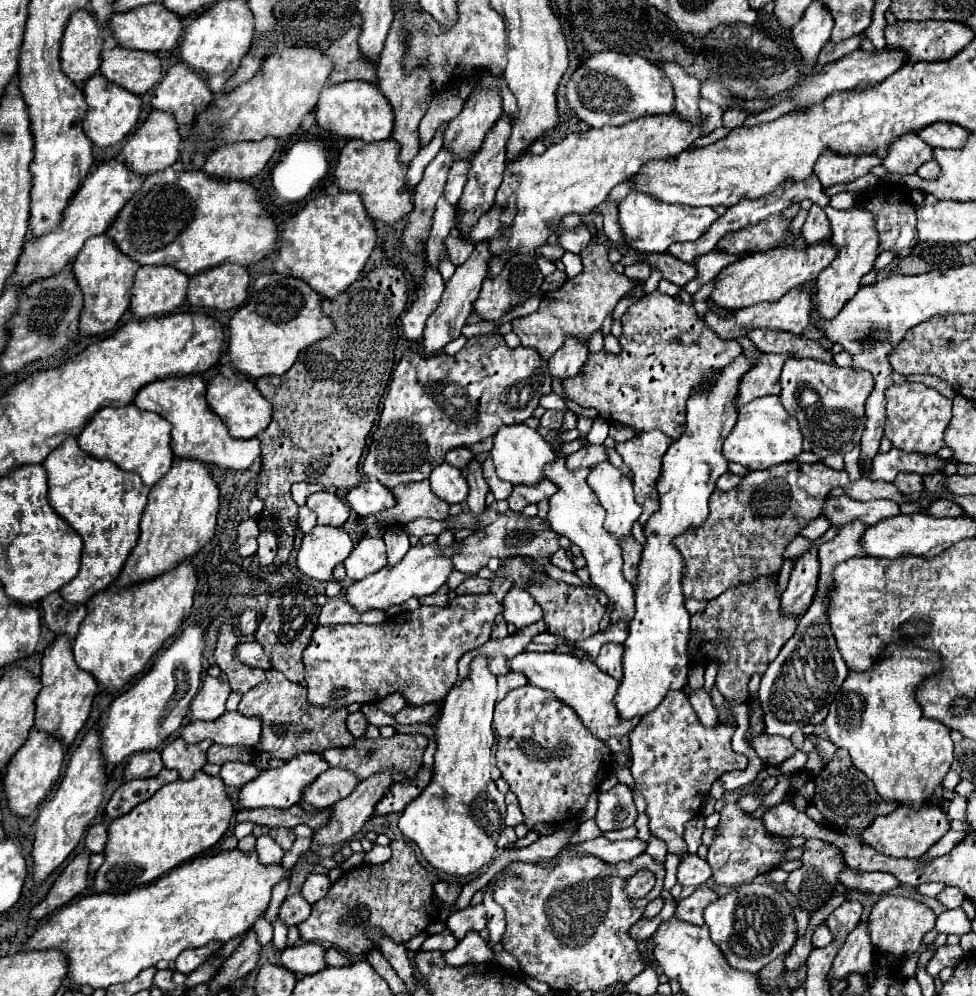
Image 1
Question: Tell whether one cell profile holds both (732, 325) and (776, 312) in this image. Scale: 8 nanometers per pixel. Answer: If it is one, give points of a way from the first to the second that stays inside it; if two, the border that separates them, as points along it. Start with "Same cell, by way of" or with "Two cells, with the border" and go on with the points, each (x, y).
Same cell, by way of (734, 326), (750, 312)

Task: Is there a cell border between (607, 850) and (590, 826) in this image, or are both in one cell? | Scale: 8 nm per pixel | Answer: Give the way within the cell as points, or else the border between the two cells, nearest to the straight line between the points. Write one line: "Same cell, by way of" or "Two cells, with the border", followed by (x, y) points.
Two cells, with the border (570, 844), (581, 844), (585, 841), (596, 839), (597, 837), (600, 837), (602, 834)

